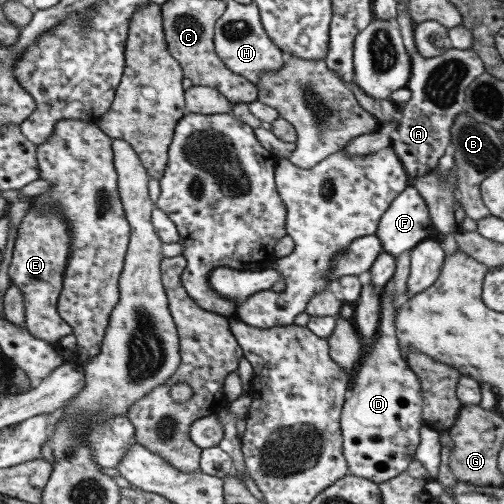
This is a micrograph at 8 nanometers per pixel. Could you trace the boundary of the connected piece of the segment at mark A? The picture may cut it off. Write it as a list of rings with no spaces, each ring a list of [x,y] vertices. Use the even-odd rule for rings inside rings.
[[[403,7],[397,9],[395,20],[398,23],[401,43],[410,58],[410,75],[405,87],[411,92],[411,97],[408,102],[399,106],[400,118],[390,135],[390,147],[398,156],[411,184],[411,178],[425,176],[436,168],[439,157],[444,155],[450,142],[450,126],[454,118],[464,110],[464,91],[484,71],[484,66],[478,54],[470,48],[447,48],[437,56],[422,57],[414,45],[414,24]]]

